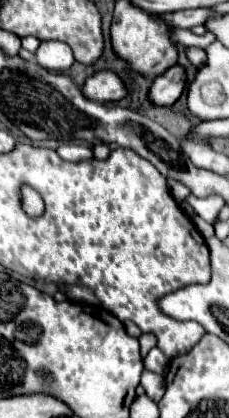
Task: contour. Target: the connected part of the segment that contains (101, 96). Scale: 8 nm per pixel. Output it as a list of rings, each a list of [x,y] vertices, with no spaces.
[[[101,70],[101,72],[95,72],[93,76],[89,76],[85,80],[85,84],[81,86],[81,92],[89,100],[101,102],[101,104],[119,102],[127,94],[121,78],[111,70]]]

